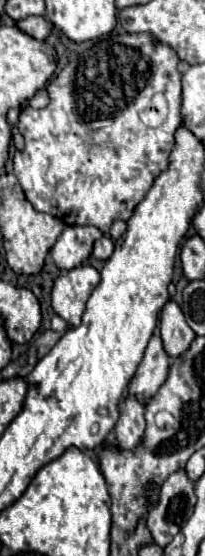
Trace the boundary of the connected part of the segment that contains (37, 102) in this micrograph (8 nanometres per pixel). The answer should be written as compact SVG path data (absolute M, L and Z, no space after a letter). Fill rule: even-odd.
M46 89L43 91L38 91L32 98L25 101L22 105L22 108L33 107L36 109L40 109L46 107L49 103L49 96Z

